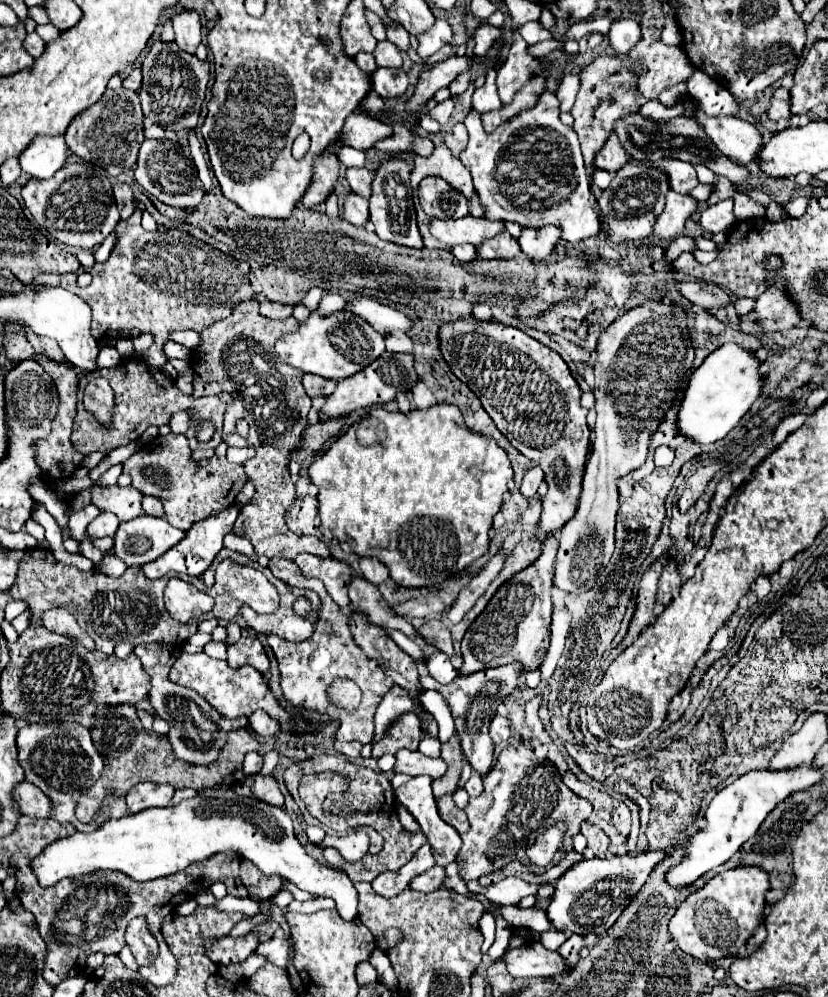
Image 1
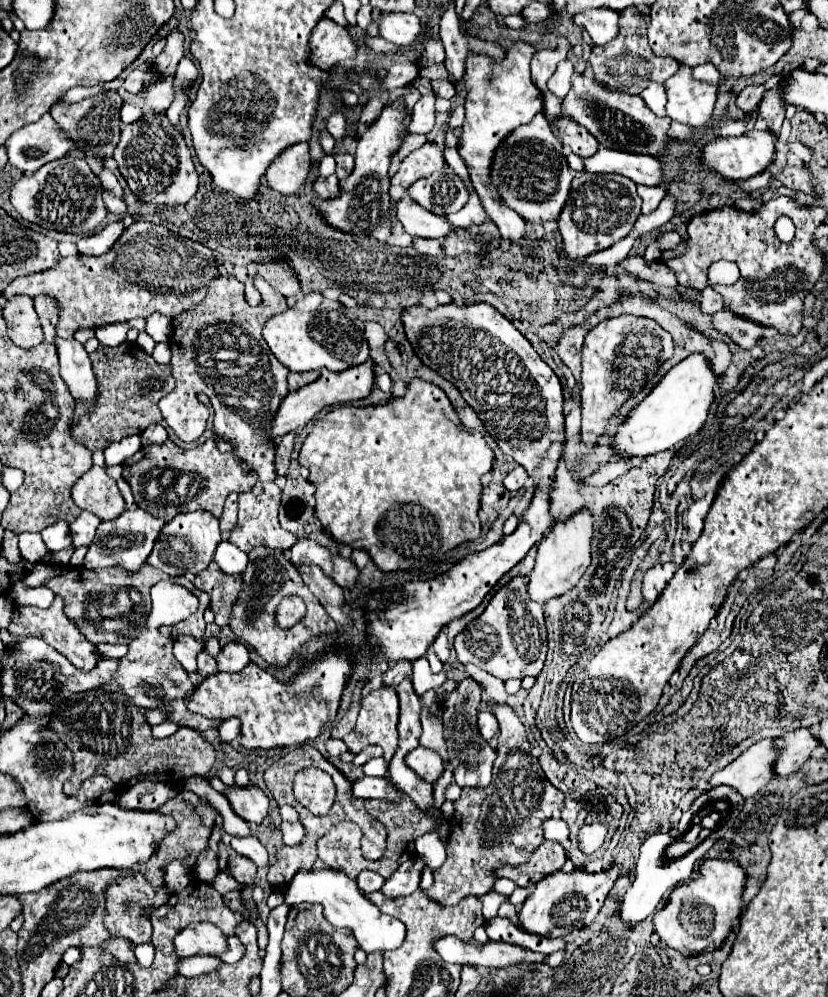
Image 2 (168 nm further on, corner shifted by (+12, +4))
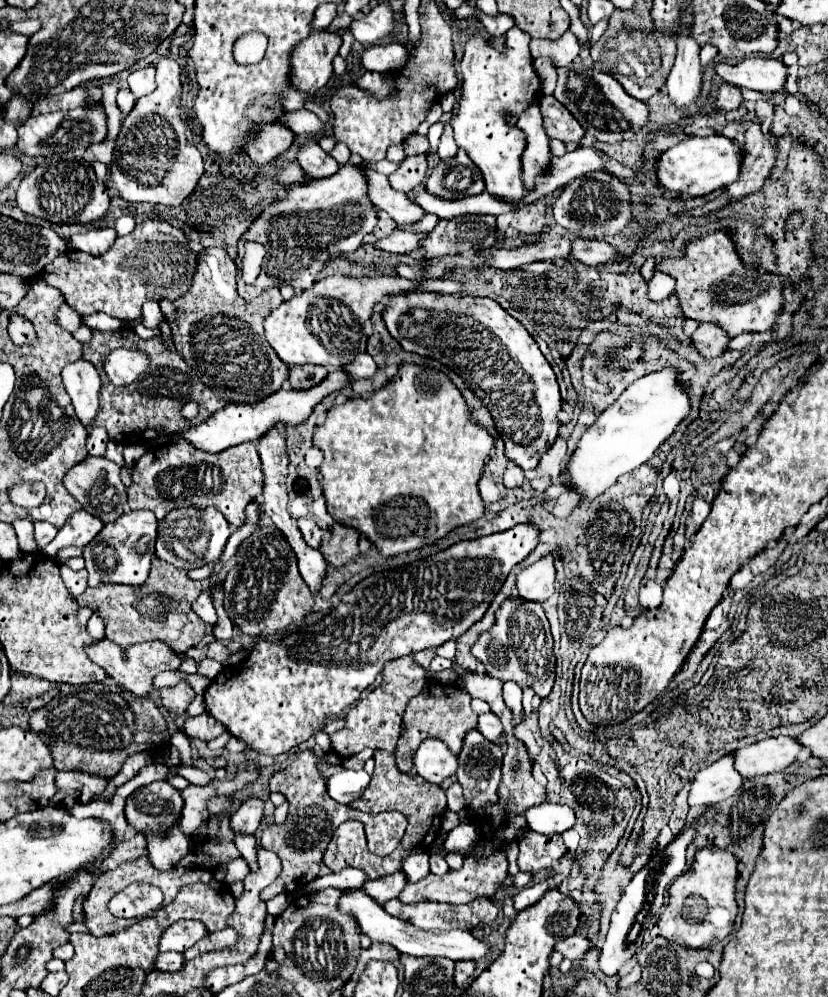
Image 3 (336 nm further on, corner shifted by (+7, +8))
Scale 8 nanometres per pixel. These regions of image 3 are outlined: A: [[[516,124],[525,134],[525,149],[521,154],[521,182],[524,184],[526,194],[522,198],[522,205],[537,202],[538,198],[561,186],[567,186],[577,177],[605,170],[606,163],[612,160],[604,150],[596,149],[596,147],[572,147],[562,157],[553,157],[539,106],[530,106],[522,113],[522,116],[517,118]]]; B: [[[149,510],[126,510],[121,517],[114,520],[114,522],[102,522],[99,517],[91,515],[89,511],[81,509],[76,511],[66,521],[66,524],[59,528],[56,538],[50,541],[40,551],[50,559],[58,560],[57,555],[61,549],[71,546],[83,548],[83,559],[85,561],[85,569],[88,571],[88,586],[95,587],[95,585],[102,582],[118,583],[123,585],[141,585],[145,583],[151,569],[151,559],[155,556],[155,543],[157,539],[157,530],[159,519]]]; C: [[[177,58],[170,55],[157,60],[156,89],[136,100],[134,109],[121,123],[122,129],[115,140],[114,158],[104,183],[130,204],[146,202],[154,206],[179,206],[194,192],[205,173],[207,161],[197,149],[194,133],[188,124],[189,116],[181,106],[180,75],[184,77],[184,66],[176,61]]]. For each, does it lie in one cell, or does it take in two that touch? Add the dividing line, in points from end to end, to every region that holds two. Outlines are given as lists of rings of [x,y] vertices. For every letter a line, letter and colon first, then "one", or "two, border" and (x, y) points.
A: two, border (553, 157), (550, 160), (549, 173), (541, 175), (534, 182), (534, 190), (526, 193)
B: two, border (104, 524), (95, 537), (83, 548)
C: one

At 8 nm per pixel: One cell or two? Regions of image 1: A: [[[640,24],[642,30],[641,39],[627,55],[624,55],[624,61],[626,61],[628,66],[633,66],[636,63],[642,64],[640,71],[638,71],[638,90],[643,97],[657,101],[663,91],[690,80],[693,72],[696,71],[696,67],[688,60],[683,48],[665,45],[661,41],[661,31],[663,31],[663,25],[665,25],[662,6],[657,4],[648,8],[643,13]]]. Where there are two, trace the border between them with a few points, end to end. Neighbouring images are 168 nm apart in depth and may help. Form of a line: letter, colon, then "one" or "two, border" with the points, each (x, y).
A: one

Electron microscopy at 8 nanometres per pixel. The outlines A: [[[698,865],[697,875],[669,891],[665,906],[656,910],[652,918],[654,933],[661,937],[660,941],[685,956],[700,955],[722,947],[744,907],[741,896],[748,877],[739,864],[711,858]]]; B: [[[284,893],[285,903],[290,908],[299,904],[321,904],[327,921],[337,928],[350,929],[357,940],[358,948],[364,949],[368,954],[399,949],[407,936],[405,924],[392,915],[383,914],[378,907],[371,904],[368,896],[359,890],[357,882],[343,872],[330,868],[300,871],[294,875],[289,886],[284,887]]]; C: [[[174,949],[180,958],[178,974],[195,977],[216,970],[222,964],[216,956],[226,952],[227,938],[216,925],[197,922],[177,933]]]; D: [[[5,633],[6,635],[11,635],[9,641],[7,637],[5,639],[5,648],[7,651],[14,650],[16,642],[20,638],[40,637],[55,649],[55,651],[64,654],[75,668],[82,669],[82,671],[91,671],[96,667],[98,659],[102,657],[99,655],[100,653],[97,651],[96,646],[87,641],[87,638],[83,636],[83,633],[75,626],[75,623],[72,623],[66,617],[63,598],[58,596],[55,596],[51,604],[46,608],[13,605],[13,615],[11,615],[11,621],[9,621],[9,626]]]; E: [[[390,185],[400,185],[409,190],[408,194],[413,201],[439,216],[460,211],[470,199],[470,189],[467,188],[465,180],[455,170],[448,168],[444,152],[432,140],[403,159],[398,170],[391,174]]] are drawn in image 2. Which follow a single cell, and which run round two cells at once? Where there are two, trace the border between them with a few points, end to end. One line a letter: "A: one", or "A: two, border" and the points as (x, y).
A: one
B: one
C: two, border (215, 956), (195, 954), (180, 958)
D: one
E: two, border (447, 168), (443, 167), (434, 171), (429, 176), (419, 178), (409, 189)

